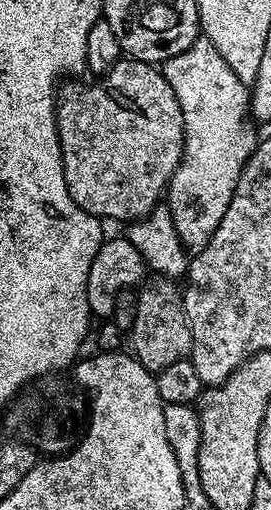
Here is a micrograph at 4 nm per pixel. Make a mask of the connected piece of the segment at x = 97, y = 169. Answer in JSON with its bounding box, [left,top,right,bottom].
[55,57,183,221]

